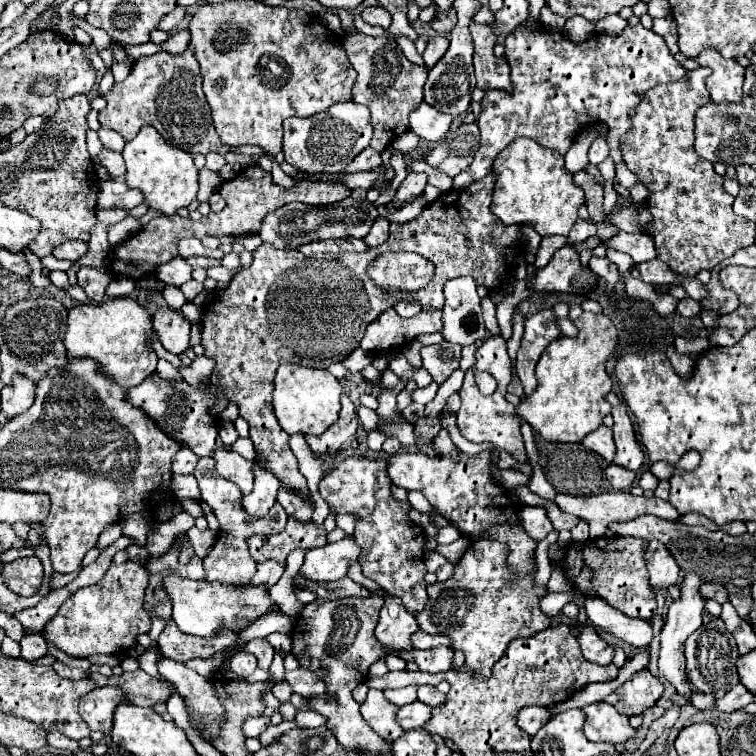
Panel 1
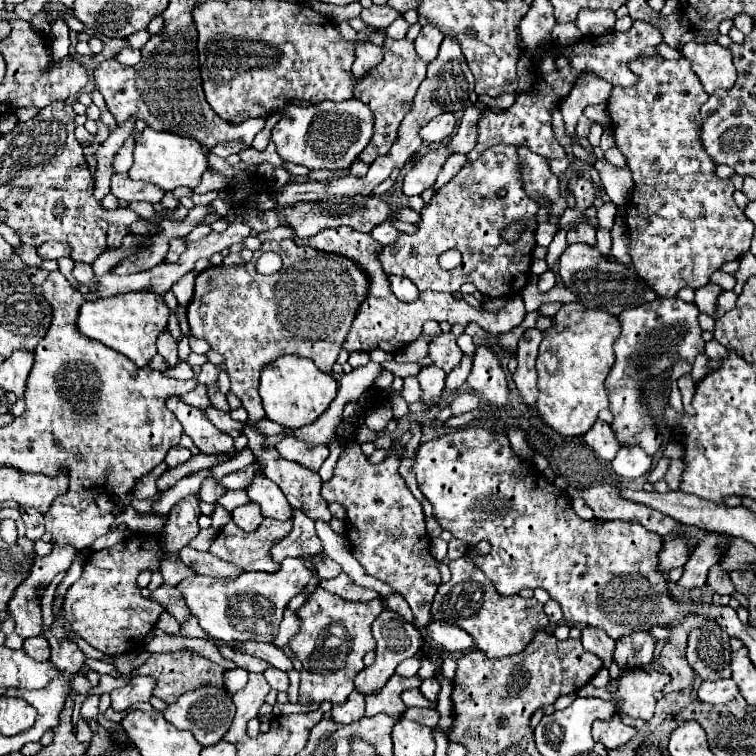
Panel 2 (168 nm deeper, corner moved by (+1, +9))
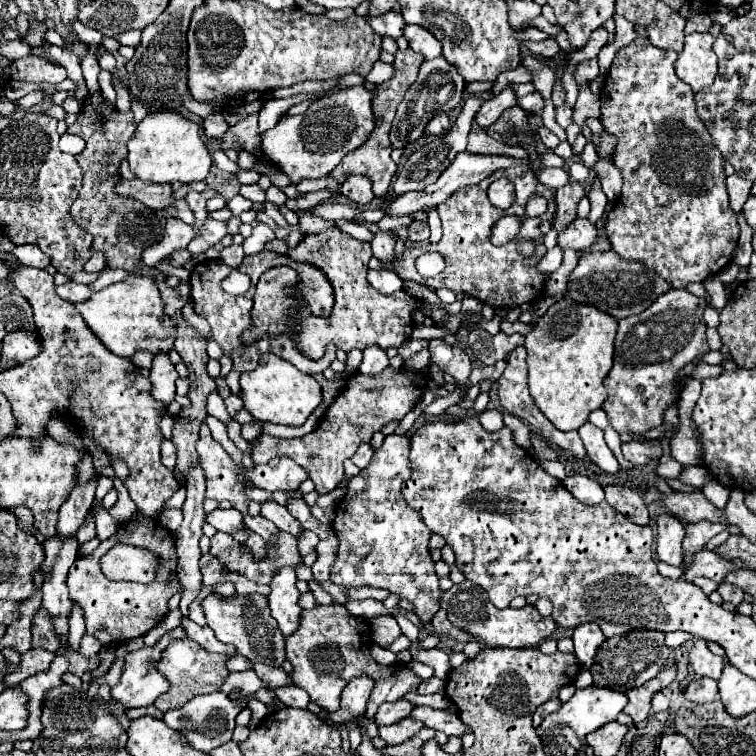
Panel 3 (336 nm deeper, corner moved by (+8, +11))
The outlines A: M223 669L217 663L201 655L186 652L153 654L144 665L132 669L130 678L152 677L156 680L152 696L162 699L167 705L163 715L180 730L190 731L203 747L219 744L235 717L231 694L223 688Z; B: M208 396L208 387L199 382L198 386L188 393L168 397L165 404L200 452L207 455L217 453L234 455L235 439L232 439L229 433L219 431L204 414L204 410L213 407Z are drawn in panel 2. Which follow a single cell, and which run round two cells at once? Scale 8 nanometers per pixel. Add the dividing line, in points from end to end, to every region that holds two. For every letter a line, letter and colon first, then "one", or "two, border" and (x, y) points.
A: two, border (222, 688), (203, 685), (187, 690), (172, 703), (167, 704)
B: two, border (178, 396), (188, 404), (203, 410)

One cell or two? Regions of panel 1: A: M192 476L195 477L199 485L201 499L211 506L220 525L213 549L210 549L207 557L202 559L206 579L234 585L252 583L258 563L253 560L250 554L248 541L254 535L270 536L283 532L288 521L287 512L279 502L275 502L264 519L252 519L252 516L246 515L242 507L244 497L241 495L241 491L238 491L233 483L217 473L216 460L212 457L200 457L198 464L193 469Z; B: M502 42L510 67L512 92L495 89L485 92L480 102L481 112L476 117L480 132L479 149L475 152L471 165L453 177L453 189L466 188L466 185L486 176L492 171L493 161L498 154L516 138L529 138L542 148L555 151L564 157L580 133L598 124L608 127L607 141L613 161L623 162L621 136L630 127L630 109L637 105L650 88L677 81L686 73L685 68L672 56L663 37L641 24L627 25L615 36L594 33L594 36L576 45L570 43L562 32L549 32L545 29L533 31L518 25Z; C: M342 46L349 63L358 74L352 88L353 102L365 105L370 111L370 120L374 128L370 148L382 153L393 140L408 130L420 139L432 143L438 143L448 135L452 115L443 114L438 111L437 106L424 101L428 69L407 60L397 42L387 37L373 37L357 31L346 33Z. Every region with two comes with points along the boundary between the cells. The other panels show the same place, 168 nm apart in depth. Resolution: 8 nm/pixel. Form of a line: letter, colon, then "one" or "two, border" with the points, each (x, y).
A: one
B: one
C: two, border (423, 100), (408, 117), (409, 129)

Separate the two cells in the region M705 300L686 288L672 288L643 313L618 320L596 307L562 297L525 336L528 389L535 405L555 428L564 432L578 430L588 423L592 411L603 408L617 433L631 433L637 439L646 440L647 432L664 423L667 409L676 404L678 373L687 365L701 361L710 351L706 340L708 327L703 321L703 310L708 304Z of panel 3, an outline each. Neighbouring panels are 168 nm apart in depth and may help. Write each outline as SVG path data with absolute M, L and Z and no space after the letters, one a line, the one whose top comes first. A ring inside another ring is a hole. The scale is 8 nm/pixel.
M672 288L638 315L618 320L614 363L604 386L608 397L603 411L617 433L631 433L646 440L648 431L664 423L667 409L676 404L678 373L687 365L702 360L710 351L706 340L703 310L706 299L689 293L686 288Z
M562 297L549 307L545 315L539 318L535 328L532 328L532 331L525 336L528 389L535 400L535 405L559 431L578 430L583 424L588 423L589 414L592 411L602 408L608 397L604 379L613 367L617 331L618 319L614 319L613 316L596 307Z

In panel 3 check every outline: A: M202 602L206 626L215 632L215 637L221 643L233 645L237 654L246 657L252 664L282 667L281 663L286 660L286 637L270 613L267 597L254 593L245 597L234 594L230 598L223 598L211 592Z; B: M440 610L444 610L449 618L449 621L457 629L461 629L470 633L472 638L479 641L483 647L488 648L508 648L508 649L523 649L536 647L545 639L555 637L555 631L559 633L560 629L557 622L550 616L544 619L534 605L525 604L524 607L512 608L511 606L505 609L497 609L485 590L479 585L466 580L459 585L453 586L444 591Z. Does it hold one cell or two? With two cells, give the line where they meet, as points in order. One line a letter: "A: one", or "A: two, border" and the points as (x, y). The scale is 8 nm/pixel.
A: one
B: one

